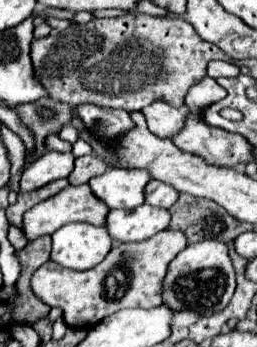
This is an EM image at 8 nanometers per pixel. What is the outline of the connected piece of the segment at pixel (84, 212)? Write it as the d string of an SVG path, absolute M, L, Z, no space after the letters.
M87 183L85 185L67 185L61 193L57 193L51 199L37 203L35 207L31 207L25 213L23 233L27 235L27 239L35 239L35 237L41 237L41 235L53 235L59 227L73 223L73 221L85 221L85 223L91 223L91 225L105 225L107 213L109 213L109 207L93 195L93 191Z

